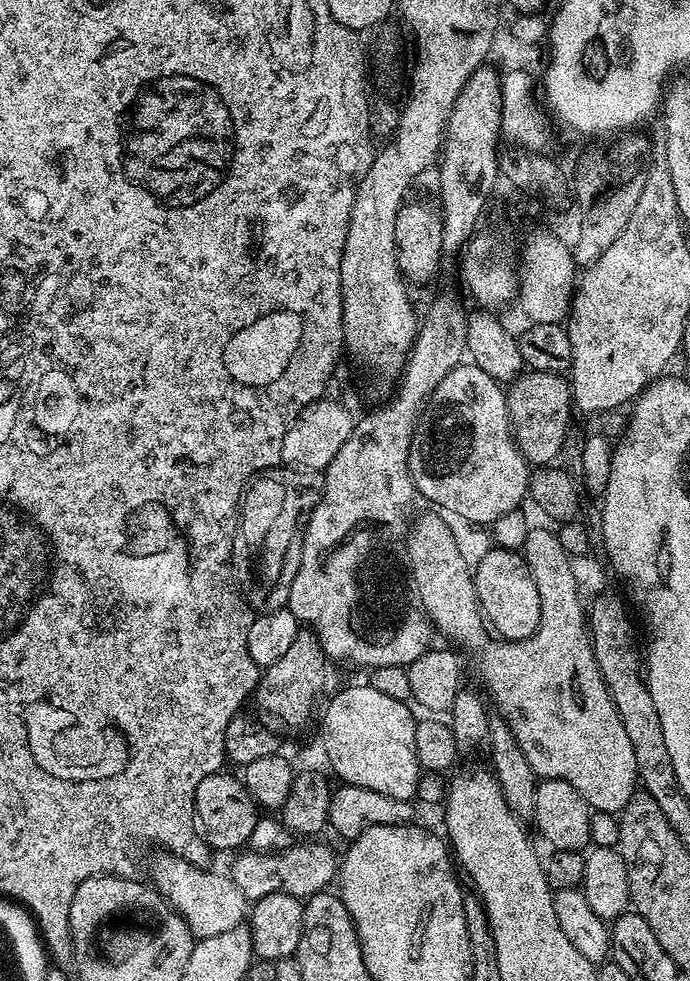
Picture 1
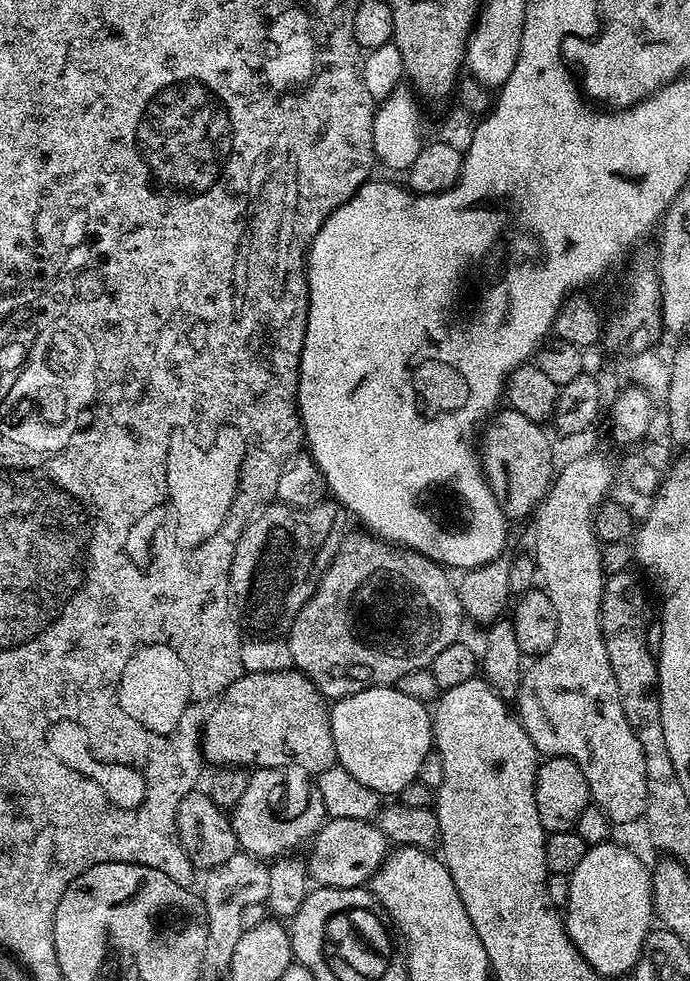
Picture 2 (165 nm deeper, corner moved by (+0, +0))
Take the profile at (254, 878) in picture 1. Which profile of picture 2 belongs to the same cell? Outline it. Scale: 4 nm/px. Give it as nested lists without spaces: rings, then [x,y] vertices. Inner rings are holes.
[[[358,818],[325,819],[311,841],[312,853],[306,856],[313,885],[322,888],[359,888],[367,885],[383,865],[390,851],[390,841],[372,820]]]

